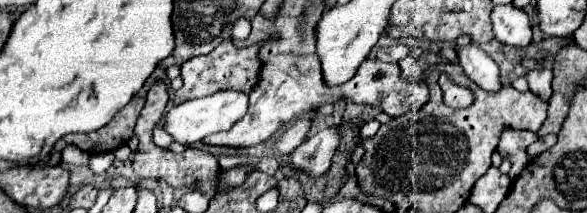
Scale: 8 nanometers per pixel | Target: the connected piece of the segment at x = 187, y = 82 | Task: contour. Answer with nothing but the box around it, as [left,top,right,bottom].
[174,38,260,104]

